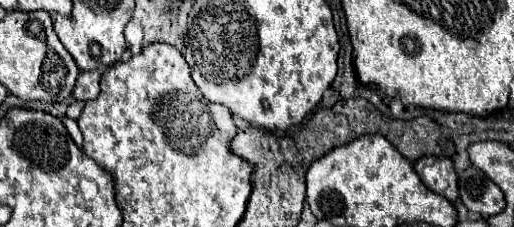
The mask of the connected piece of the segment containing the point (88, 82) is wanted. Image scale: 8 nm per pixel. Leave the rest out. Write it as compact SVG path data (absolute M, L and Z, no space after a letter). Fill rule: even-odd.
M90 70L90 72L82 72L76 80L76 86L74 86L74 92L72 96L76 100L82 100L82 102L90 102L98 96L98 88L100 88L100 72L98 70Z

